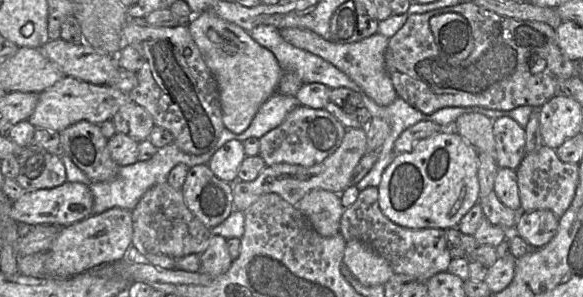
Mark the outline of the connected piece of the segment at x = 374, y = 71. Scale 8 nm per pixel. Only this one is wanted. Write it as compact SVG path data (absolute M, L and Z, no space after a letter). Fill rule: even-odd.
M283 28L279 30L279 33L291 45L323 58L344 72L376 104L388 106L398 98L385 67L385 51L389 43L387 37L376 33L361 41L343 44L326 40L315 32L304 28Z

